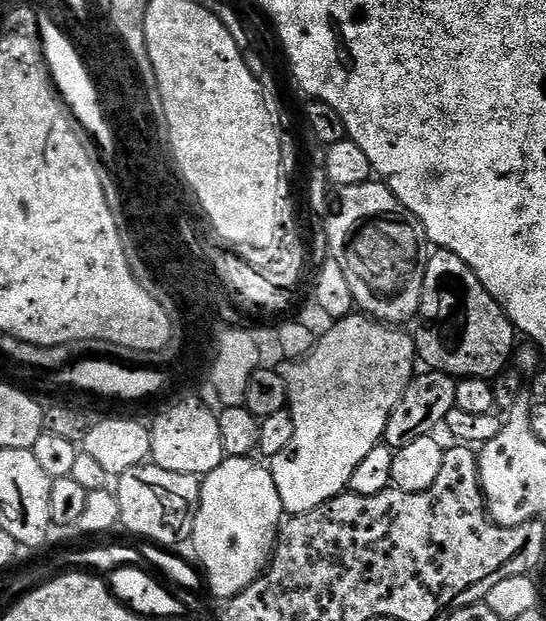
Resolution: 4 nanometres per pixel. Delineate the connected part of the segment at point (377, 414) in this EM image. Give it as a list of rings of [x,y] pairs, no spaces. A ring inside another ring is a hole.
[[[365,315],[343,317],[331,325],[334,326],[317,338],[314,348],[301,358],[300,364],[290,363],[284,369],[288,408],[296,419],[294,434],[280,455],[269,458],[268,468],[282,508],[290,515],[318,509],[325,501],[347,492],[356,467],[385,438],[388,415],[400,403],[400,395],[404,395],[416,373],[414,338],[409,332],[401,333],[401,328],[387,327]]]

